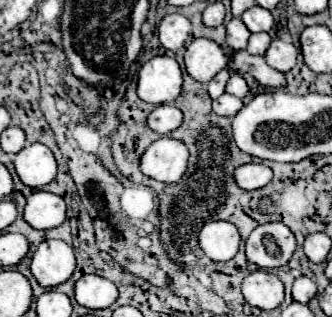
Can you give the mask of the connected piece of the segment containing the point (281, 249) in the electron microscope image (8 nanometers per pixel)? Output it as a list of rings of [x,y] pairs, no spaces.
[[[270,222],[254,228],[246,240],[248,262],[260,268],[280,268],[288,264],[296,250],[296,238],[282,222]]]

